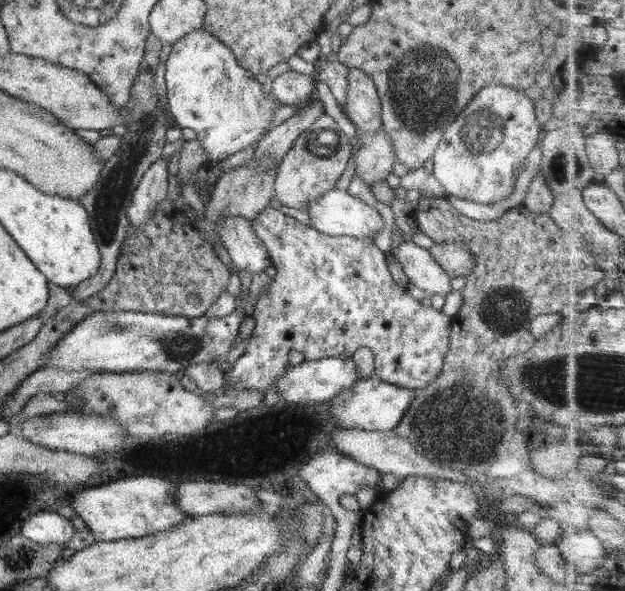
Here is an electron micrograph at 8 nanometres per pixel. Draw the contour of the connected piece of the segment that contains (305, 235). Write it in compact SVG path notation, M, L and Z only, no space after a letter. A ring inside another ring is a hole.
M269 207L263 209L251 224L269 253L276 275L254 301L252 317L256 325L246 351L226 371L224 387L227 391L264 392L274 388L278 378L290 366L288 353L291 349L300 351L306 360L319 360L334 356L352 358L357 348L369 347L374 354L374 374L385 383L417 390L436 381L449 350L452 317L446 317L432 306L425 307L408 294L407 287L395 283L388 270L386 253L380 251L372 238L326 235Z

